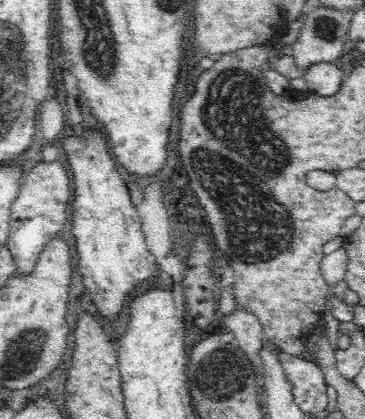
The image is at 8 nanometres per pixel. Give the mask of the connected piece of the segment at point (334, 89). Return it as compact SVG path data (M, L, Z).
M321 63L303 70L303 78L310 92L319 96L334 96L340 92L342 71L332 63Z

